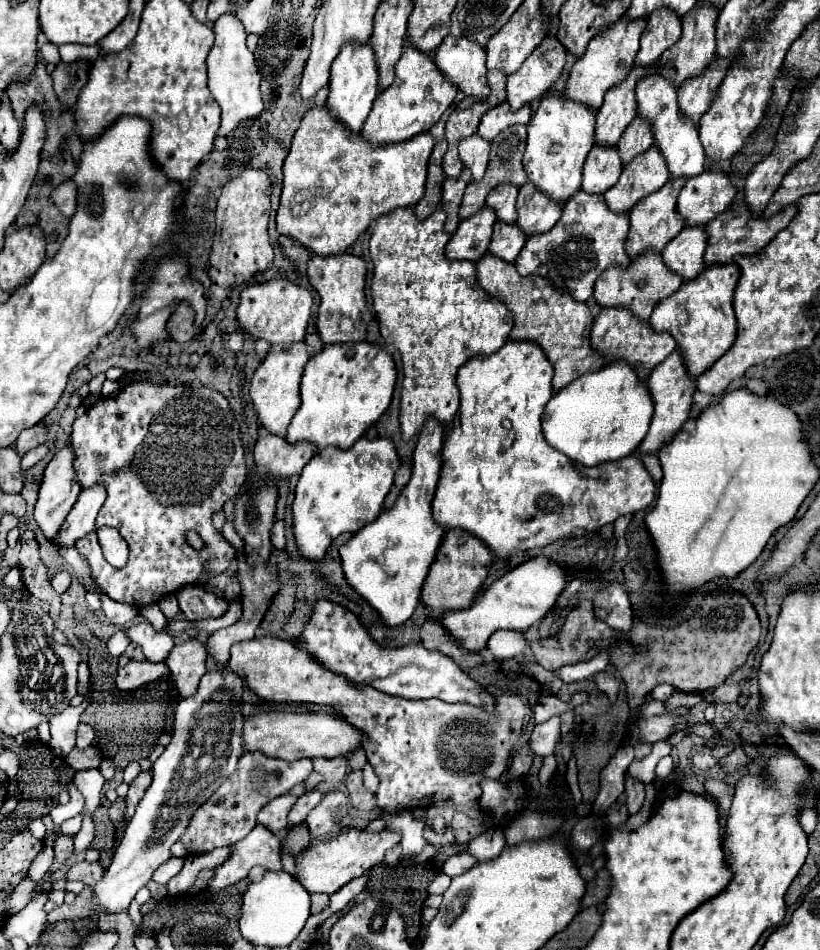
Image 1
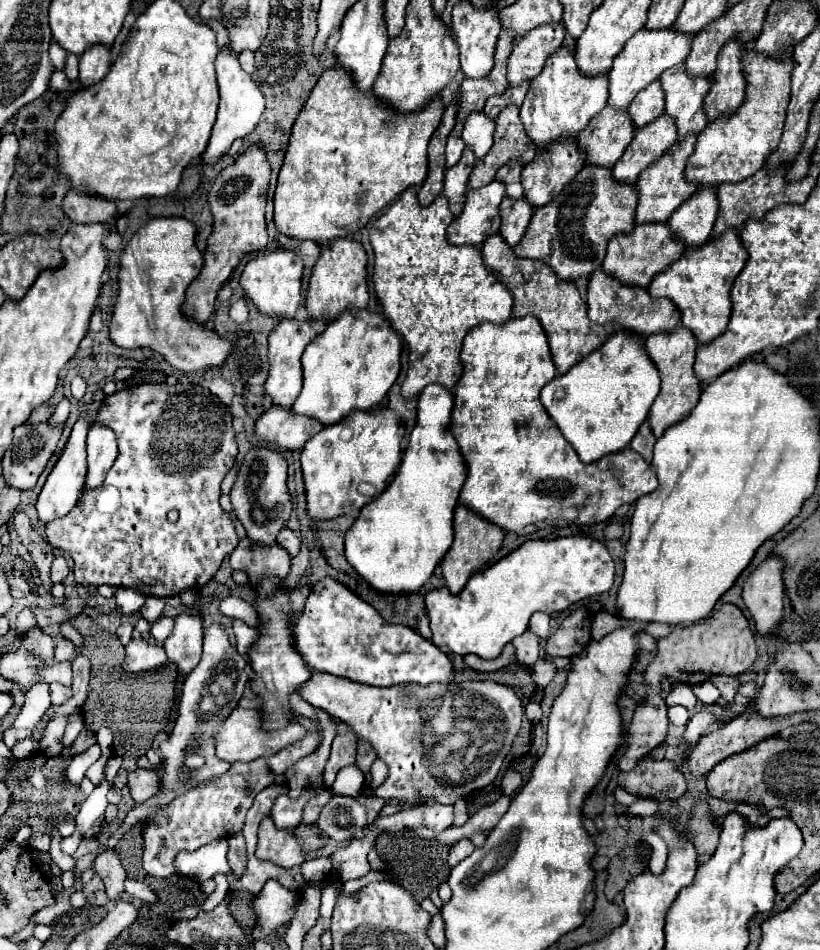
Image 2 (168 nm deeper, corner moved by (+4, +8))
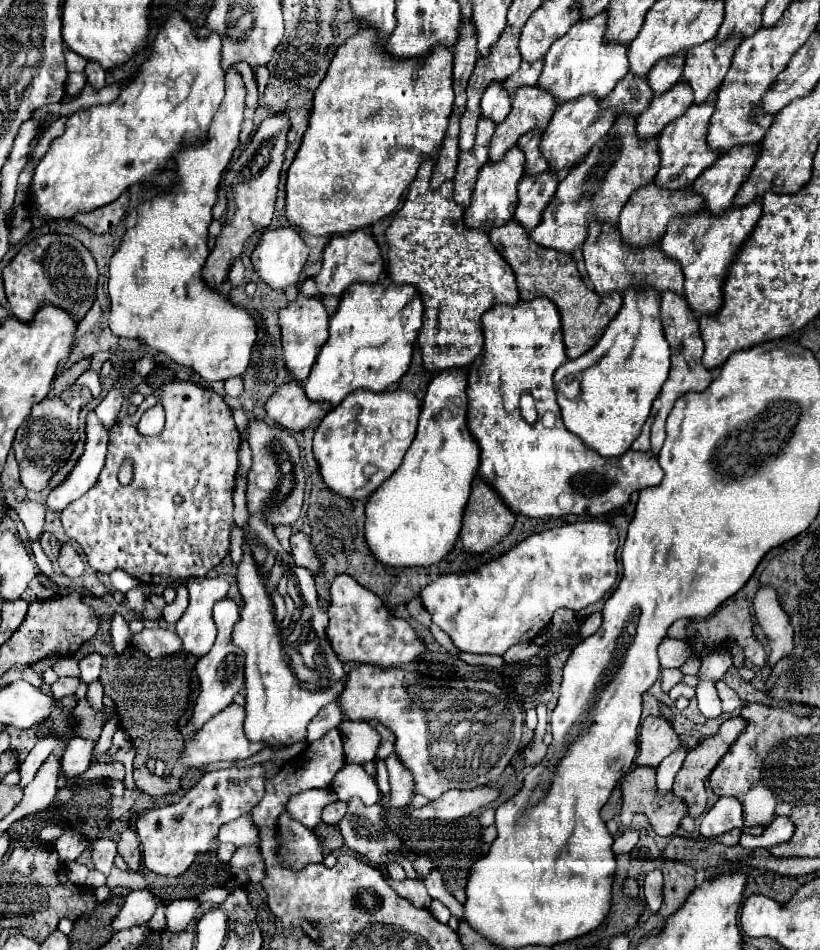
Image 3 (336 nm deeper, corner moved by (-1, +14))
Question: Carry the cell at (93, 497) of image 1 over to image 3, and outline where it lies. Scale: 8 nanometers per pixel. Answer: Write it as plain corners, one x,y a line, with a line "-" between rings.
117,385
117,387
111,387
111,391
105,395
105,399
95,407
95,413
97,413
99,421
105,425
105,429
111,431
113,423
117,423
117,415
119,415
123,401
125,401
125,395
121,393
121,389

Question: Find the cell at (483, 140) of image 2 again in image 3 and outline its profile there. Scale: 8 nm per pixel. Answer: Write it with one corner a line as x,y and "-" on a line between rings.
503,83
489,85
489,89
483,93
483,99
481,99
481,111
483,111
481,117
491,119
495,125
503,123
511,109
511,97
505,93
501,85

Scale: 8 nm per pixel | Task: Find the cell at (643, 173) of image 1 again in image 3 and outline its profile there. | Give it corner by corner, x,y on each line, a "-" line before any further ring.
677,83
677,89
665,93
665,97
653,97
651,105
637,119
637,135
641,139
657,137
671,121
681,117
693,105
693,93
685,85

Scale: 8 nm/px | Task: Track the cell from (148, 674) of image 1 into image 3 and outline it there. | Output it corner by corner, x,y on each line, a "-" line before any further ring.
161,627
143,629
141,633
135,633
131,643
151,659
173,655
181,649
181,641
177,633
173,629
161,629

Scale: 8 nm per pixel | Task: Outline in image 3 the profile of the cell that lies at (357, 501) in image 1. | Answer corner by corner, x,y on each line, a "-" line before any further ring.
409,391
351,393
331,409
313,437
313,455
325,485
345,499
367,499
401,465
419,417
419,401

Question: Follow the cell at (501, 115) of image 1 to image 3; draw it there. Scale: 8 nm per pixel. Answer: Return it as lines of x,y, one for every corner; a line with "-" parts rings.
523,61
519,71
513,77
509,77
509,81
505,81
505,85
503,85
505,91
509,95
513,95
515,89
519,89
521,85
537,85
537,77
541,75
541,65
543,65
543,61
535,61
535,63

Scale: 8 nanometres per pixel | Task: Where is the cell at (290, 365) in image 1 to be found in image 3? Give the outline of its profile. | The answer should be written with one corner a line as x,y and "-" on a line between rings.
299,293
295,303
281,309
279,325
281,325
281,345
283,345
285,367
299,383
303,383
309,377
309,371
317,359
319,345
323,345
325,339
329,337
329,331
327,331
329,315
323,307
323,301
319,297
305,297

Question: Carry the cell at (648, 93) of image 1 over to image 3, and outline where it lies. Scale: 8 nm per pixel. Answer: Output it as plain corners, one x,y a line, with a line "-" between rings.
731,37
725,45
713,45
711,39
705,45
689,49
681,81
693,89
697,105
705,103
711,95
717,95
739,43
741,37

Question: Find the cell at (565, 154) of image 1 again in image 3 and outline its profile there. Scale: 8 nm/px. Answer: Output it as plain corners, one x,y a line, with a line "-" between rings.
599,13
589,21
577,21
563,37
559,37
551,45
549,53
545,55
545,67
537,87
551,93
557,105
565,105
583,95
595,95
601,101
627,75
629,71
629,65
625,65
627,47
603,43
603,33
605,33
605,13

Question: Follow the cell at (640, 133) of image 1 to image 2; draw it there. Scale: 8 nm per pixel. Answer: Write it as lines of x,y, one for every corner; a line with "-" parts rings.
654,81
652,85
644,87
640,95
630,103
628,113
634,119
636,127
644,127
646,123
654,121
664,111
664,91
660,91
660,81

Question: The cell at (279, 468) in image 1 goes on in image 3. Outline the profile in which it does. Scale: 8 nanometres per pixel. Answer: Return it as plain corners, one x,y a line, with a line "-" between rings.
289,381
269,397
265,411
277,425
299,433
305,431
313,421
321,421
331,411
331,405
309,401
301,383

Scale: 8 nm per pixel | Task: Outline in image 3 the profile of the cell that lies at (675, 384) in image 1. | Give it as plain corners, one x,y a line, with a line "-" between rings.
665,293
665,297
661,297
661,313
665,313
667,317
673,319
673,325
663,327
665,331
665,339
671,347
671,373
659,393
659,411
655,415
653,427
651,427
651,451
657,455
663,441
665,441
665,421
675,405
675,401
685,395
687,391
703,391
709,387
711,383
711,373
709,369
703,367
701,363
701,355
703,355
703,341
699,337
699,321
695,317
695,313
689,309
687,301
683,297
677,297
675,293

